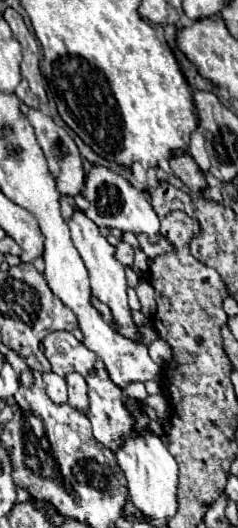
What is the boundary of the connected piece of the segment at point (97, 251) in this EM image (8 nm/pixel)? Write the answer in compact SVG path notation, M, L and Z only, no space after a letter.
M82 210L74 212L68 226L70 226L70 232L72 232L72 242L74 242L76 250L80 252L80 258L88 266L92 296L96 296L100 302L104 302L112 312L112 322L110 322L112 328L116 328L116 332L120 332L120 336L124 336L132 342L142 342L138 326L132 320L132 310L128 306L128 296L126 296L128 284L126 284L126 276L124 276L124 266L114 258L114 246L100 234L98 226L90 218L86 218L86 214Z

